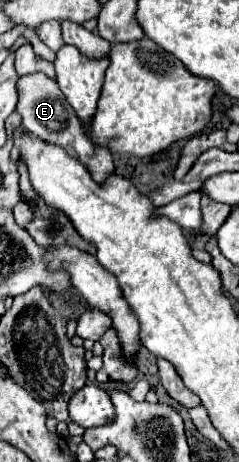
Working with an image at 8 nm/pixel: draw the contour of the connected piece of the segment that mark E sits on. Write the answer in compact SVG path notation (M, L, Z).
M34 72L34 74L22 76L16 82L16 88L18 88L16 112L22 116L22 126L28 132L32 132L34 136L38 136L38 138L42 138L46 142L62 146L70 156L74 156L80 162L84 162L86 168L96 178L96 182L104 182L104 178L114 172L114 160L112 160L110 150L90 142L82 134L82 122L78 122L78 116L74 114L74 108L66 102L66 96L62 94L62 90L60 90L56 80L48 78L42 72Z

